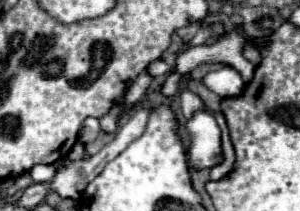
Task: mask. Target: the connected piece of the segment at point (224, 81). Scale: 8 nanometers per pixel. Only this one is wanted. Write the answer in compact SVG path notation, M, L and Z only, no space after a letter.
M222 67L218 71L208 73L202 83L210 91L214 91L216 95L220 95L220 97L230 97L234 93L240 93L242 87L244 87L242 77L234 69L230 69L230 67Z

